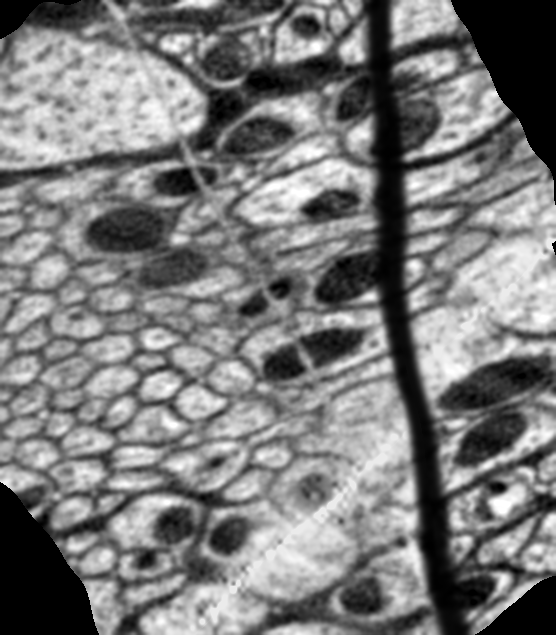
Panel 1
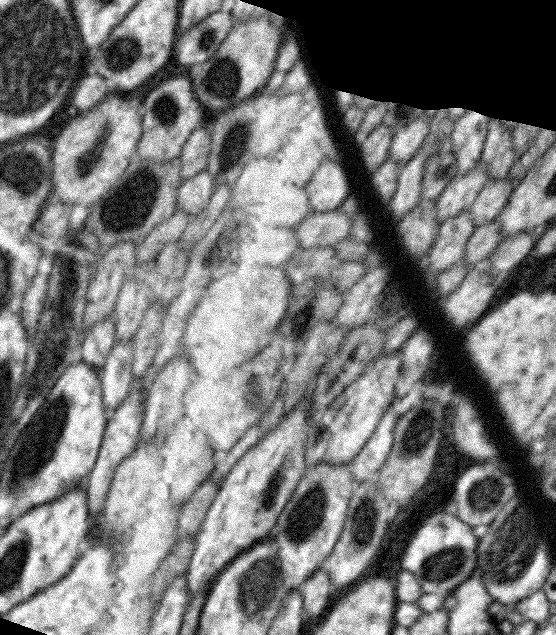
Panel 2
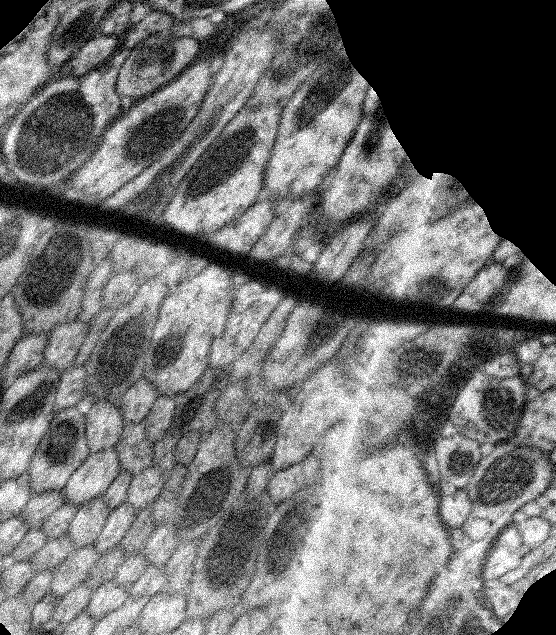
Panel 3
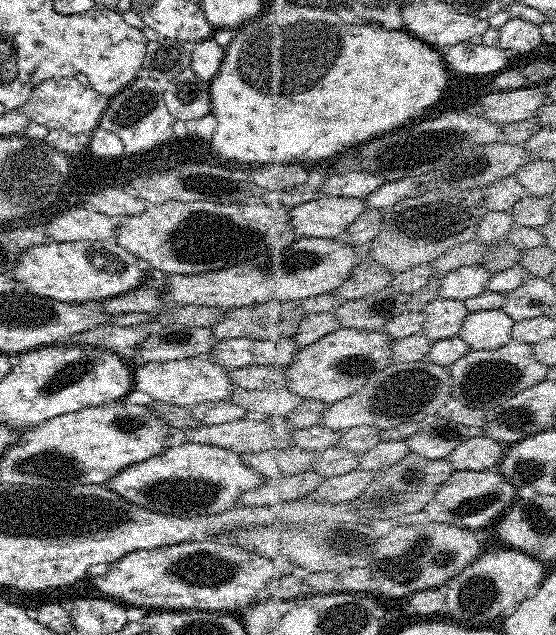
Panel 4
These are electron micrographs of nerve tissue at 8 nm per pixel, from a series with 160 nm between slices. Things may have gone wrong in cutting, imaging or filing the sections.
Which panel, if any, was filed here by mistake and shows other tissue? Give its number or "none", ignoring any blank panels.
none

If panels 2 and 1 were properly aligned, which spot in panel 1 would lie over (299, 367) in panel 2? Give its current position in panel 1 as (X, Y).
(280, 276)

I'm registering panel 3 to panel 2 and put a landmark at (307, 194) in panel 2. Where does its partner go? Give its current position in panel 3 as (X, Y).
(106, 437)

